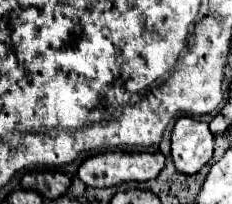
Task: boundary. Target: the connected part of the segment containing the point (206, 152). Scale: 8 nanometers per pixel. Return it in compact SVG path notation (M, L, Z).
M181 116L171 132L171 158L185 174L199 172L213 156L213 134L207 122Z

